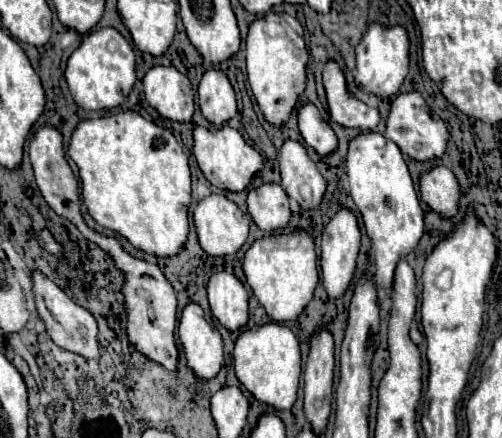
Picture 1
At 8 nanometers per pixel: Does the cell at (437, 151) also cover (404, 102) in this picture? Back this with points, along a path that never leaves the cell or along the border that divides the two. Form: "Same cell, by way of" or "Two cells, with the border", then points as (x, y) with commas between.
Same cell, by way of (436, 146), (415, 125)

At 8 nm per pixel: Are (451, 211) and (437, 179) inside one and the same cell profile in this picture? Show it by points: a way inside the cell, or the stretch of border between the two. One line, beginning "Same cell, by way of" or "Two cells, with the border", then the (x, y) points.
Same cell, by way of (452, 192)

